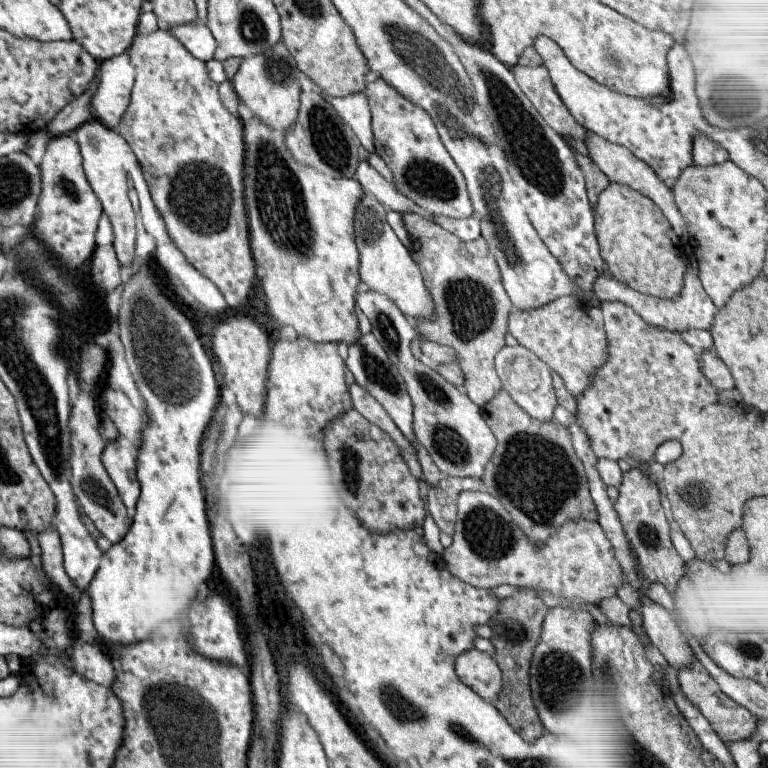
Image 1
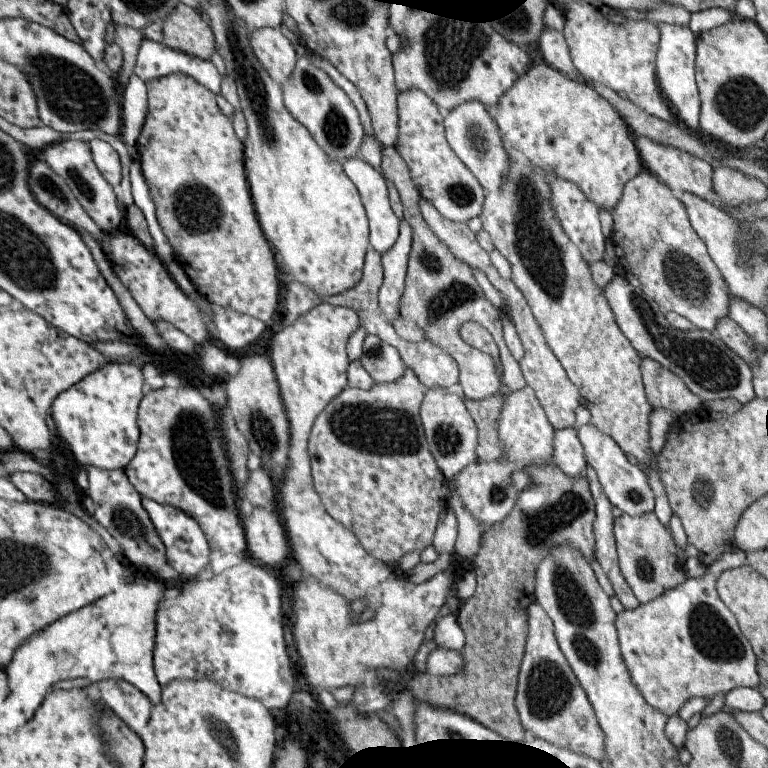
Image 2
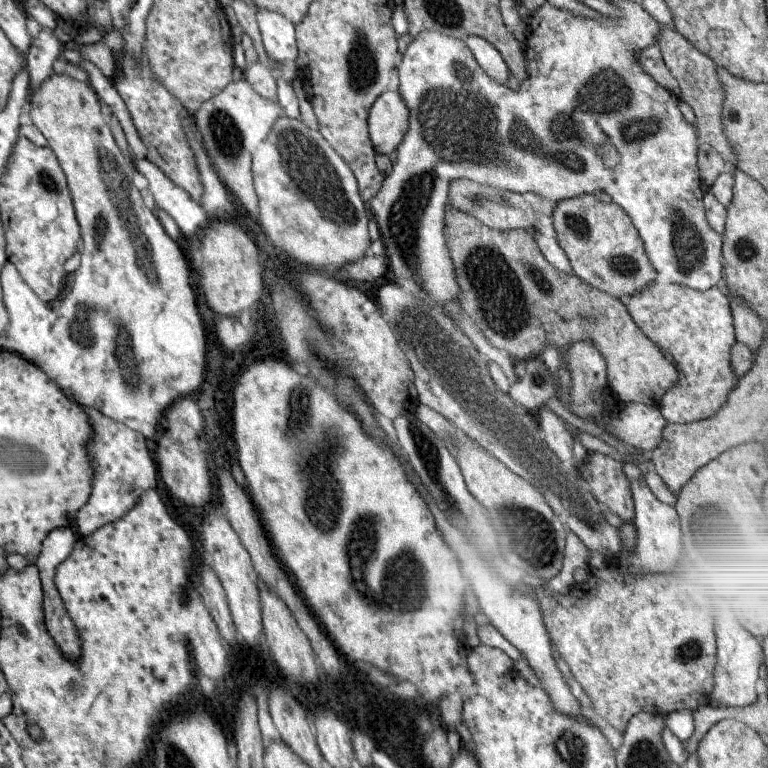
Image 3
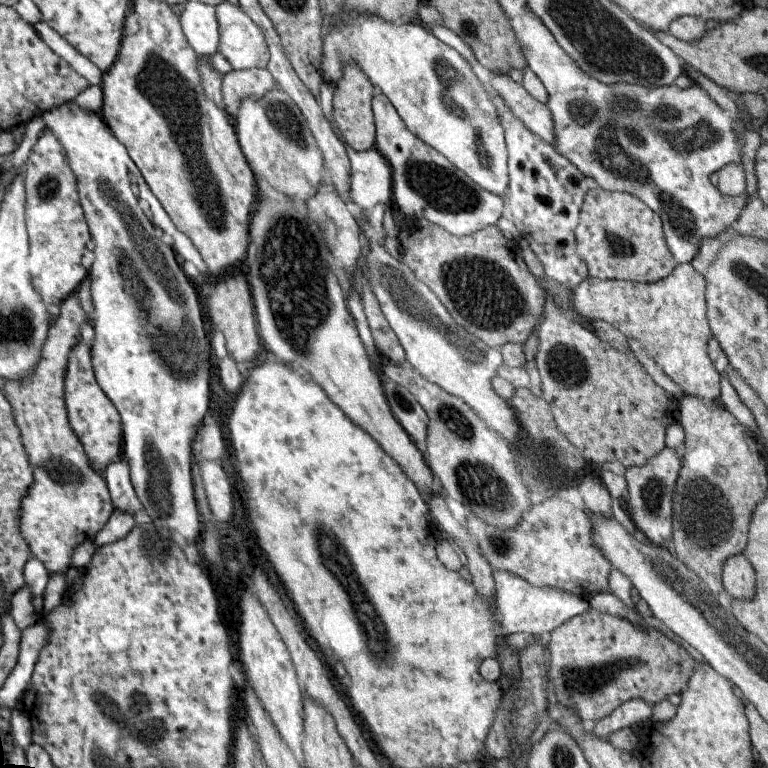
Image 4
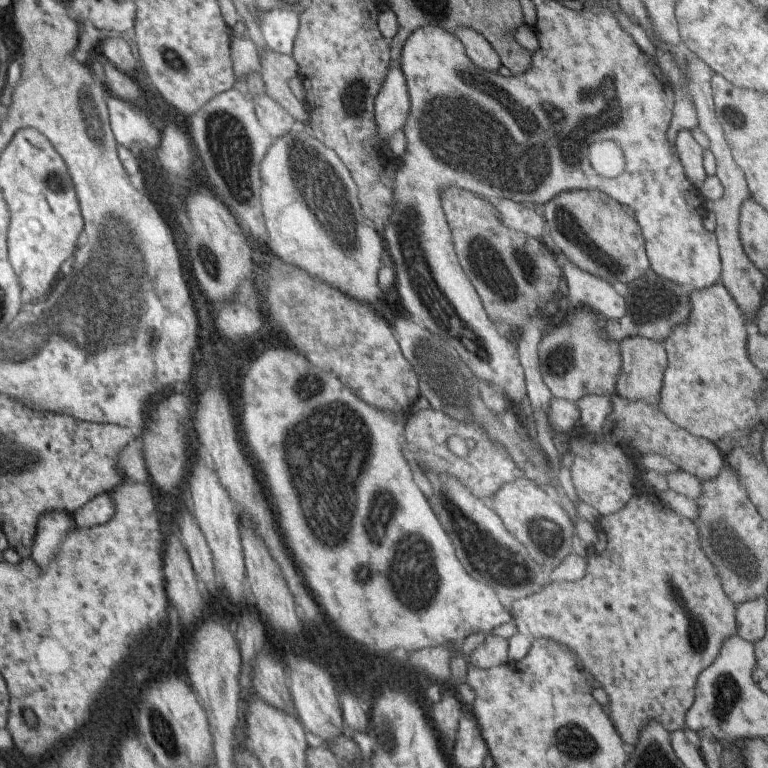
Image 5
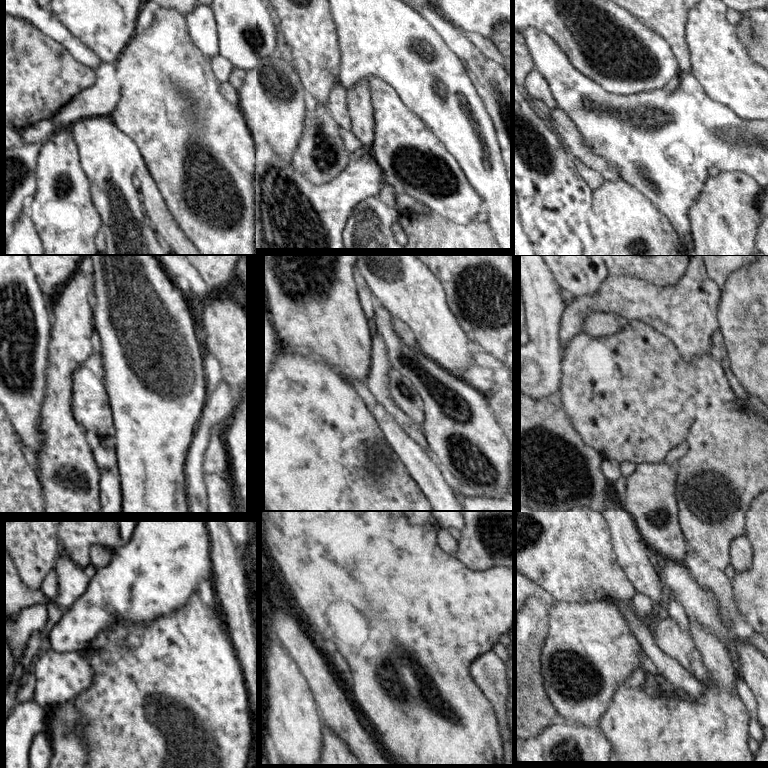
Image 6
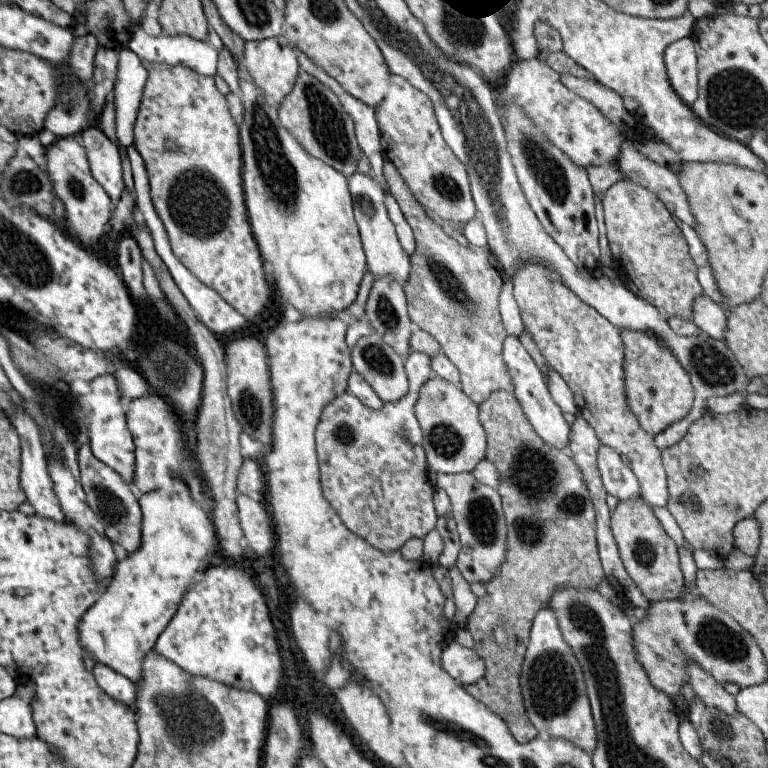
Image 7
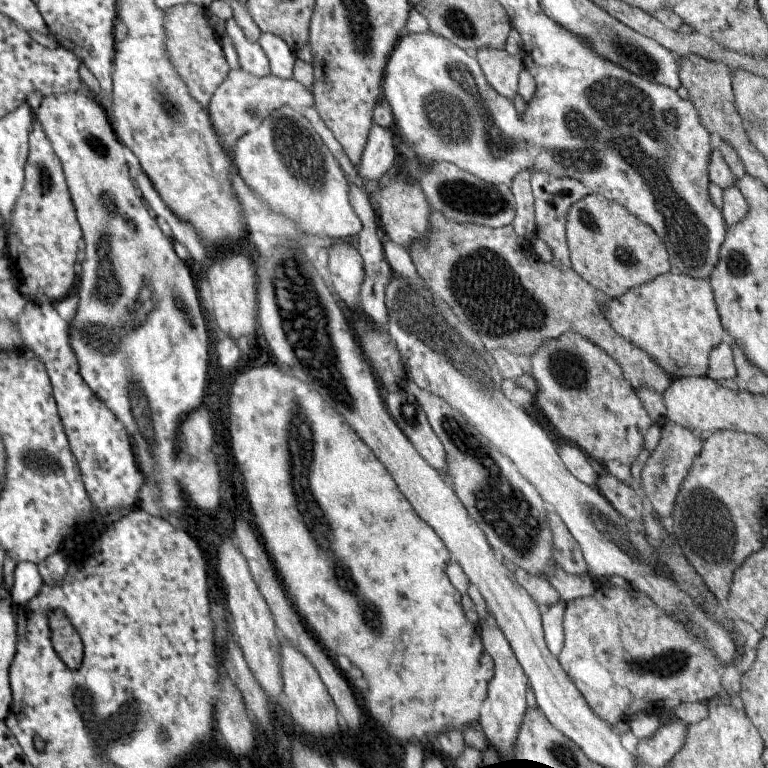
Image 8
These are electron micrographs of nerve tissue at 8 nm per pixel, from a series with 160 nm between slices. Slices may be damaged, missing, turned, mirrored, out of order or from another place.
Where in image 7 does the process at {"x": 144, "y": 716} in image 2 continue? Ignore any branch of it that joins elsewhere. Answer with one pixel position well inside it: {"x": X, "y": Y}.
{"x": 118, "y": 685}

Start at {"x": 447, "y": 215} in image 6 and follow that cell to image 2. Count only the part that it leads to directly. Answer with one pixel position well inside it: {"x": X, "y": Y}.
{"x": 438, "y": 175}

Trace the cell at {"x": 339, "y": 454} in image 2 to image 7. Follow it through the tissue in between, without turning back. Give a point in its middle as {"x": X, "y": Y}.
{"x": 370, "y": 464}

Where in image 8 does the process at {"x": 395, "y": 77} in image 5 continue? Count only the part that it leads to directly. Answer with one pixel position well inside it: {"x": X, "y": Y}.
{"x": 379, "y": 155}

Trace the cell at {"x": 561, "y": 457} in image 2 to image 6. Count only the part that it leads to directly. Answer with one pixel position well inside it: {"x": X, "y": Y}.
{"x": 378, "y": 36}

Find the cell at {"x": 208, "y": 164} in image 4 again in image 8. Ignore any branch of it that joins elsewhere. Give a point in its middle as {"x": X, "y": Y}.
{"x": 152, "y": 109}

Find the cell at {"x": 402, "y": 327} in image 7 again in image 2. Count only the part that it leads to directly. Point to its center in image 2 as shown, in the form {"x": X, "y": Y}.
{"x": 394, "y": 261}

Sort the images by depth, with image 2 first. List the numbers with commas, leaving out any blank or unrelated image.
2, 7, 1, 6, 4, 8, 3, 5

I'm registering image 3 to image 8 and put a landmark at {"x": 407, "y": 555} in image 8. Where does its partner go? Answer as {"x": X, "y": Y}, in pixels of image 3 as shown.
{"x": 407, "y": 555}

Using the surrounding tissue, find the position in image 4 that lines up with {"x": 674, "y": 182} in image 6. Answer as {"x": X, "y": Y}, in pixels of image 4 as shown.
{"x": 671, "y": 183}

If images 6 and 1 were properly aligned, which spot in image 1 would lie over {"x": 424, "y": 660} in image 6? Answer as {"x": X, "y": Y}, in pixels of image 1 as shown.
{"x": 419, "y": 664}

